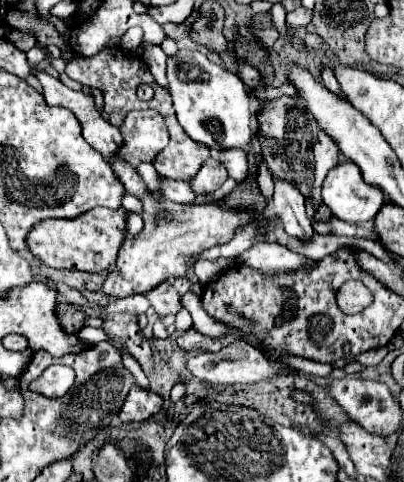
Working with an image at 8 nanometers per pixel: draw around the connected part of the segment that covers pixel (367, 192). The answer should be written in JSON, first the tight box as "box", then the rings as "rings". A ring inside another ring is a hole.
{"box":[323,162,385,224],"rings":[[[341,162],[333,170],[329,170],[325,182],[323,182],[323,202],[331,210],[333,216],[339,220],[345,220],[349,224],[363,224],[375,218],[375,214],[381,210],[385,202],[385,194],[379,186],[367,184],[361,176],[361,170],[353,162]]]}

